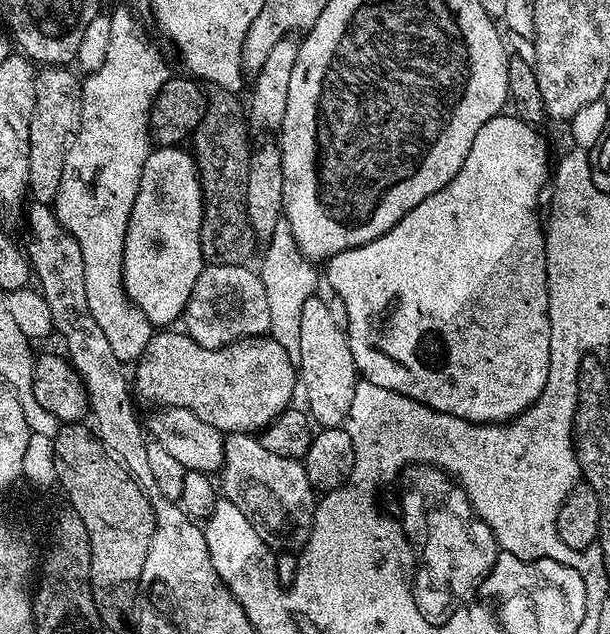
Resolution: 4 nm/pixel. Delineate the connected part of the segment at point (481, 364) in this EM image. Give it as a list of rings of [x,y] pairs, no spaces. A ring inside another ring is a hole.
[[[501,112],[495,118],[486,120],[486,124],[482,124],[482,128],[478,128],[478,136],[474,136],[474,144],[470,144],[470,152],[466,152],[466,160],[462,160],[462,168],[458,172],[458,176],[454,176],[454,180],[450,180],[450,184],[446,184],[446,188],[438,188],[438,192],[434,192],[434,196],[426,196],[426,200],[422,200],[422,204],[418,204],[418,208],[406,212],[406,216],[402,216],[402,220],[398,220],[398,224],[394,224],[394,228],[390,228],[390,232],[378,236],[378,240],[370,240],[358,248],[343,250],[335,254],[333,258],[327,259],[328,282],[332,285],[333,292],[340,297],[340,302],[344,305],[345,312],[348,313],[346,333],[350,344],[350,352],[354,356],[354,364],[359,377],[367,385],[390,388],[394,392],[406,396],[409,402],[421,402],[427,406],[433,406],[434,409],[443,414],[458,416],[467,422],[482,422],[485,424],[511,421],[536,403],[542,388],[546,388],[546,376],[550,372],[550,316],[548,315],[548,277],[546,276],[546,252],[544,251],[546,230],[542,225],[542,214],[539,214],[536,209],[540,206],[540,193],[543,190],[545,193],[546,187],[550,182],[550,162],[548,166],[548,146],[544,143],[543,136],[536,130],[539,129],[533,123],[523,122],[523,120],[508,112]]]

